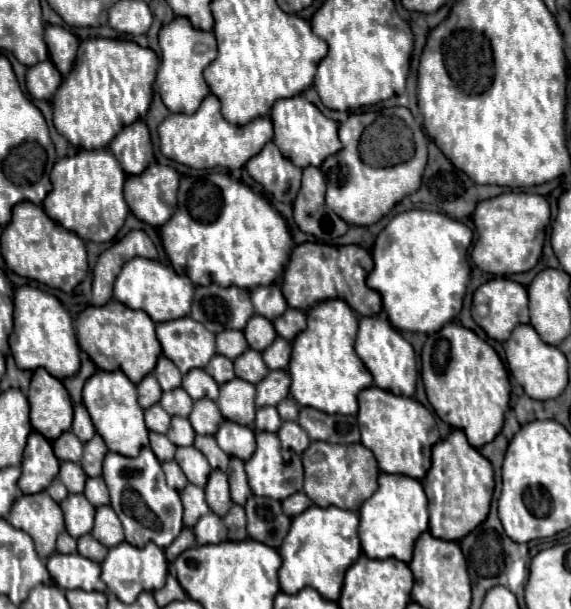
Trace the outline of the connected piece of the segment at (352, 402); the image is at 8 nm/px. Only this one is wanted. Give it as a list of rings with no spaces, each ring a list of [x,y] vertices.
[[[343,300],[319,302],[307,310],[307,328],[293,340],[289,364],[291,396],[301,406],[323,410],[325,414],[357,414],[357,394],[373,384],[371,372],[355,354],[357,314]]]

